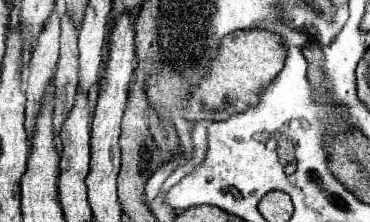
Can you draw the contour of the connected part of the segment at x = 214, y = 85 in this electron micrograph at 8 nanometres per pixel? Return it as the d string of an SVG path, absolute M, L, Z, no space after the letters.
M236 30L222 38L220 56L212 62L210 72L196 88L194 96L188 102L186 118L188 120L226 120L234 114L246 112L256 100L260 100L260 92L268 88L268 84L280 74L284 66L284 56L288 56L288 48L284 44L284 36L268 32L268 30Z

